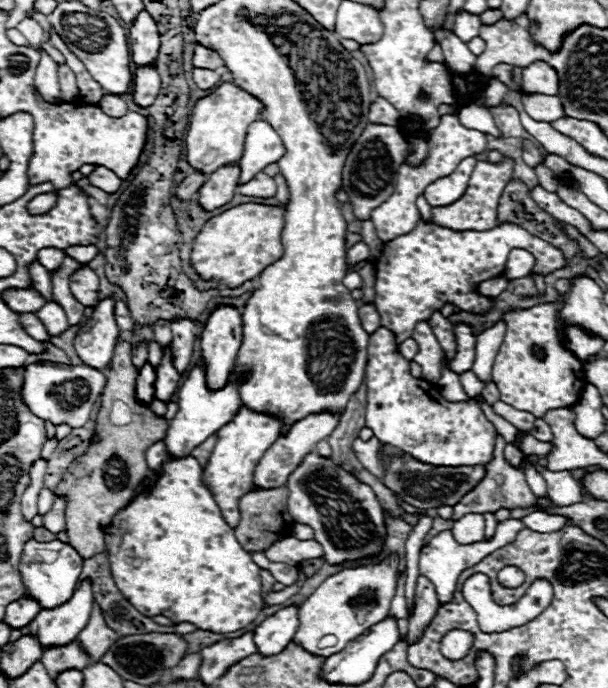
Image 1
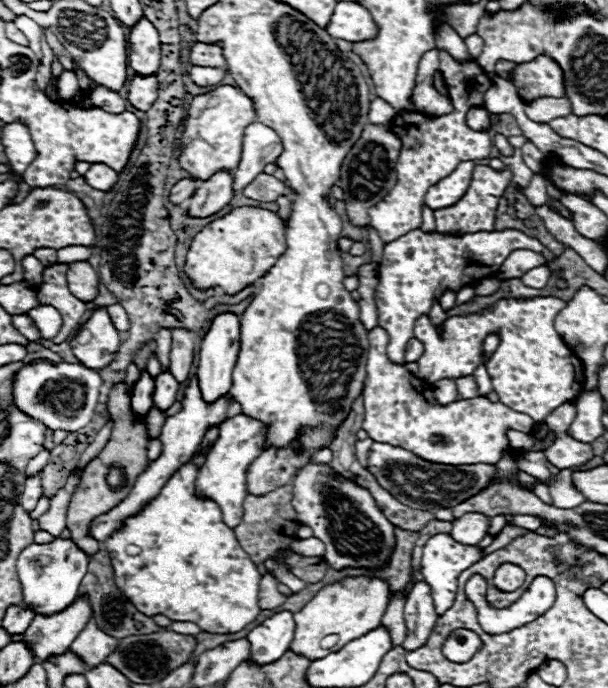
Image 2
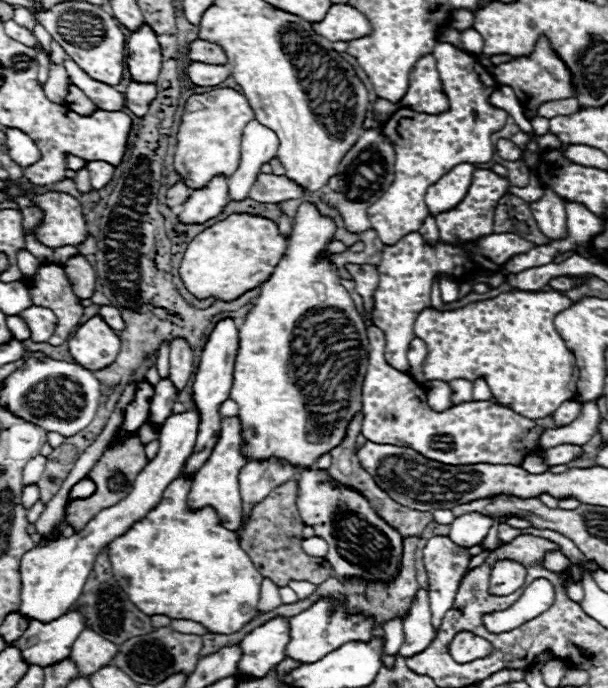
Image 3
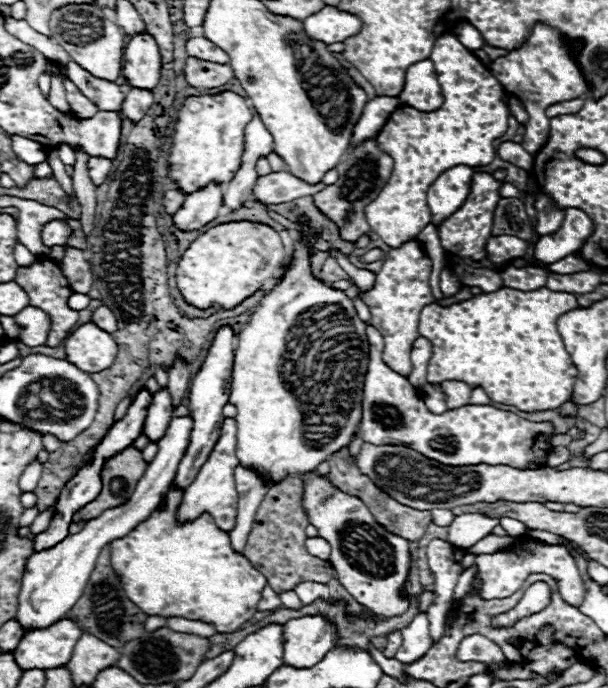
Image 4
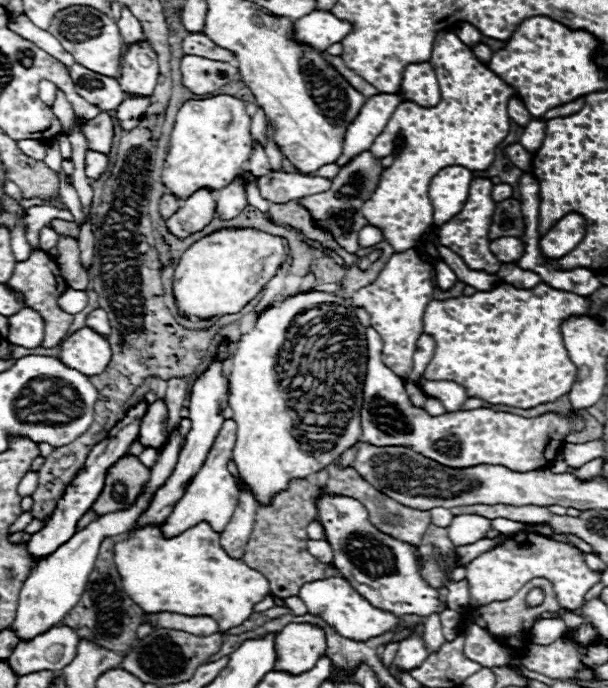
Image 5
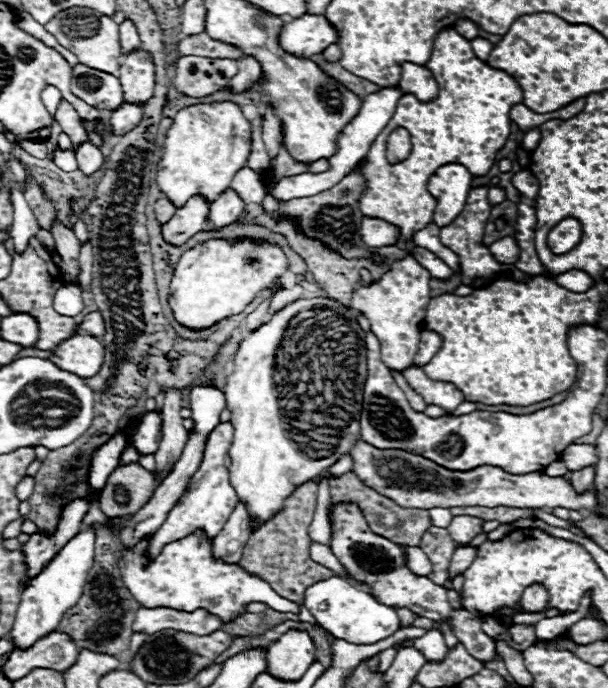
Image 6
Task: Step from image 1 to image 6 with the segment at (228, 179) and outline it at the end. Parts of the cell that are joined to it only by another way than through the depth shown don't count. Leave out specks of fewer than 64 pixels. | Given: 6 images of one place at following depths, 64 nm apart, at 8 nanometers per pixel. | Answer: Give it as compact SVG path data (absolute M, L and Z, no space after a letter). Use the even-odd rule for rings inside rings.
M200 196L190 198L166 224L162 224L162 234L170 244L184 244L196 232L204 230L208 224L208 214L210 202L204 202Z

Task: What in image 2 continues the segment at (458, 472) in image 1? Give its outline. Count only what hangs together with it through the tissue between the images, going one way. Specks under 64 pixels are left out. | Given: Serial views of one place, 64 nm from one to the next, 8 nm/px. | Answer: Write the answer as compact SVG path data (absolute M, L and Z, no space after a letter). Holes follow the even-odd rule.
M374 442L370 450L370 468L368 468L382 488L386 488L390 494L394 494L400 502L406 506L418 508L418 510L438 510L438 508L452 508L472 494L480 492L494 476L494 465L471 464L464 466L444 466L444 464L432 464L416 454L388 446L382 442Z

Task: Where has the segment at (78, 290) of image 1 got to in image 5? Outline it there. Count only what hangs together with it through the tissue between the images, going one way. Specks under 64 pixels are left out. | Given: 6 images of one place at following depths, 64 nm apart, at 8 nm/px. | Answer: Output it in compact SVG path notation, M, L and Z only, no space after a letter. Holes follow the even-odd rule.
M60 236L58 240L58 252L60 256L56 258L56 264L60 266L60 272L64 274L64 280L68 282L70 288L74 290L88 290L88 270L80 262L80 248L74 238Z

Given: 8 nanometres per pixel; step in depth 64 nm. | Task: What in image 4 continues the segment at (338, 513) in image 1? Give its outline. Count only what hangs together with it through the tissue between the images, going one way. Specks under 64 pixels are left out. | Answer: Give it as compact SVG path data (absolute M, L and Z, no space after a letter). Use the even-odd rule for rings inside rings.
M308 472L304 478L304 510L308 510L308 522L316 526L318 536L328 540L332 546L328 562L336 570L342 586L364 606L372 608L384 616L402 614L408 608L408 602L398 596L400 586L406 580L410 568L410 550L408 540L384 530L374 518L368 506L342 490L336 490L326 476Z

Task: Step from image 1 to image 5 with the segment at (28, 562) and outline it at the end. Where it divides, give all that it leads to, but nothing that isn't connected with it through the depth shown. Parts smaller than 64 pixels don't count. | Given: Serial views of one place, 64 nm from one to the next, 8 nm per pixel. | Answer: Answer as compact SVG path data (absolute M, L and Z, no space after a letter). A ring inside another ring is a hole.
M182 418L180 420L180 426L174 430L169 437L169 440L165 442L158 450L158 460L156 464L150 468L150 480L144 484L144 490L142 494L136 498L136 502L128 508L128 510L120 510L120 512L112 512L112 514L104 514L100 516L98 520L90 522L84 530L76 532L74 538L70 538L68 542L64 542L58 550L54 550L52 554L40 558L40 560L34 560L32 566L30 566L30 574L20 590L20 598L18 598L18 614L16 614L16 620L14 620L14 630L18 632L18 636L22 640L30 640L46 630L50 630L52 626L60 624L62 618L78 604L80 596L84 594L84 588L86 588L86 582L88 582L88 576L90 572L94 570L94 560L96 560L96 554L98 554L98 548L102 544L104 538L112 538L112 536L120 536L120 534L128 534L136 522L138 522L138 516L144 514L144 510L148 510L156 490L160 486L164 486L164 480L170 478L176 462L178 462L178 456L186 440L186 434L190 430L190 420L188 418Z

